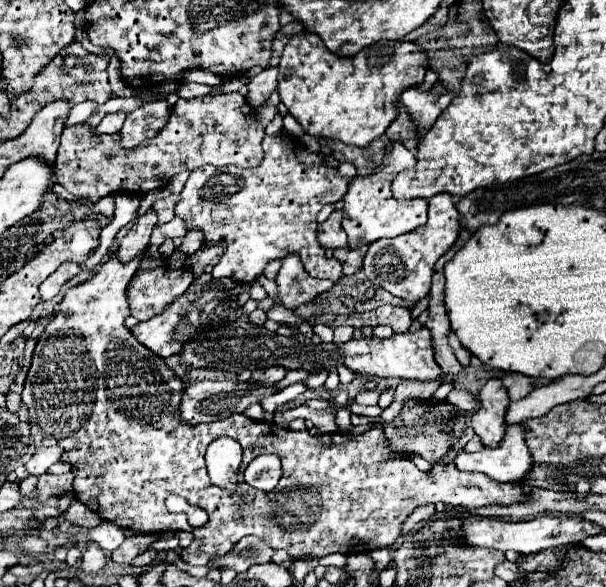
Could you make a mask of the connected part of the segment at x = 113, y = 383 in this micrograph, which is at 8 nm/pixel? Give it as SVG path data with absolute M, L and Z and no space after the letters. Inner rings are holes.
M140 253L138 257L134 257L130 263L120 263L116 255L110 255L102 265L100 269L84 283L80 285L74 285L66 291L62 303L60 303L60 309L56 313L56 317L46 325L44 329L44 335L38 339L38 345L36 345L36 351L34 351L34 357L32 357L32 365L30 365L30 371L28 371L28 377L26 377L26 383L24 383L24 391L22 391L22 403L28 407L28 413L30 413L30 429L32 429L32 441L34 441L34 447L44 447L44 445L58 445L64 449L64 455L62 455L62 461L66 461L68 465L72 465L74 469L74 497L78 497L82 503L88 503L88 501L94 501L94 497L98 497L98 517L100 519L106 519L122 529L130 529L130 531L138 531L138 533L160 533L160 531L168 531L168 529L180 529L180 531L190 531L194 535L194 541L182 549L180 557L184 561L188 561L190 565L206 565L214 555L224 555L228 553L228 549L232 549L232 545L244 537L244 535L256 535L260 537L266 545L270 545L272 549L286 549L288 555L292 557L324 557L324 555L330 555L330 553L362 553L362 551L374 551L374 549L380 549L380 547L390 547L398 541L400 533L402 533L402 523L412 515L412 511L420 505L426 505L426 503L446 503L446 505L454 505L454 507L470 507L470 509L478 509L478 507L486 507L486 505L502 505L502 507L508 507L508 505L514 505L514 503L522 503L526 501L526 491L520 487L520 485L508 485L508 483L500 483L500 481L492 481L488 475L484 473L466 473L466 471L460 471L454 463L444 463L444 461L438 461L432 465L432 471L430 473L424 473L420 471L414 461L404 455L404 453L394 453L392 451L392 445L390 445L390 439L386 437L384 433L384 427L382 425L374 425L372 429L364 431L364 433L326 433L326 435L310 435L308 431L292 431L292 429L286 429L286 427L280 427L276 423L266 423L266 421L254 421L250 417L244 414L232 414L225 422L213 422L200 425L190 425L190 423L184 423L180 419L180 397L184 393L184 389L188 385L192 385L190 379L186 377L180 377L174 369L170 369L164 361L164 357L158 357L156 353L152 353L148 347L144 347L140 341L136 341L136 337L132 335L132 331L124 325L124 319L130 315L130 309L128 309L128 299L126 299L126 287L130 283L130 279L136 275L138 267L140 267L140 261L142 261L144 253ZM218 437L232 437L236 439L242 449L244 449L244 459L242 459L242 465L240 467L248 467L248 463L256 457L256 455L264 455L264 453L274 453L280 457L282 461L282 477L280 477L280 483L272 489L272 491L260 491L260 489L254 489L250 487L246 481L240 481L238 487L234 491L224 491L216 485L210 483L208 479L208 473L206 473L206 463L204 463L204 451L206 447L218 439ZM168 495L180 495L184 497L188 503L192 505L198 505L202 507L210 517L208 517L208 523L202 525L202 527L192 527L188 525L186 517L184 515L172 515L164 501Z

